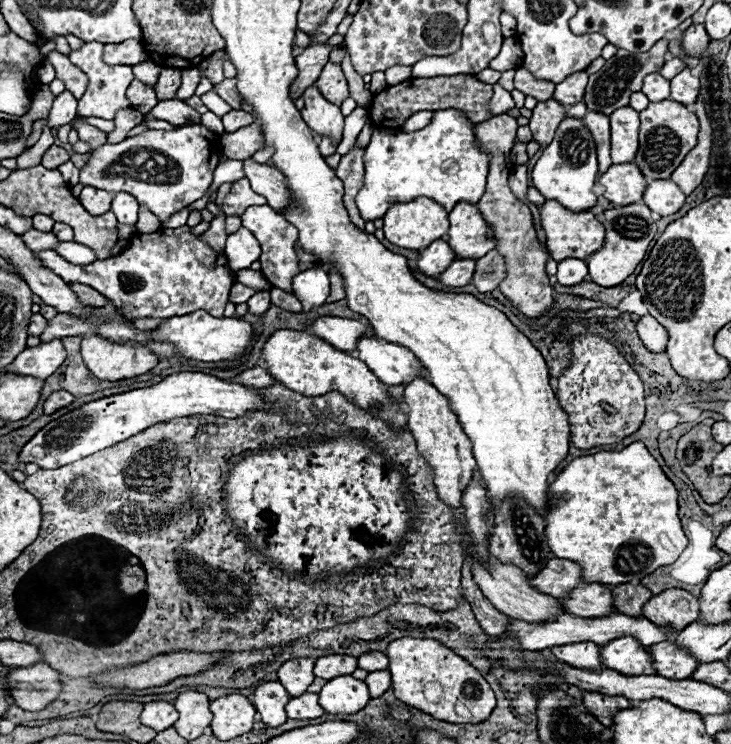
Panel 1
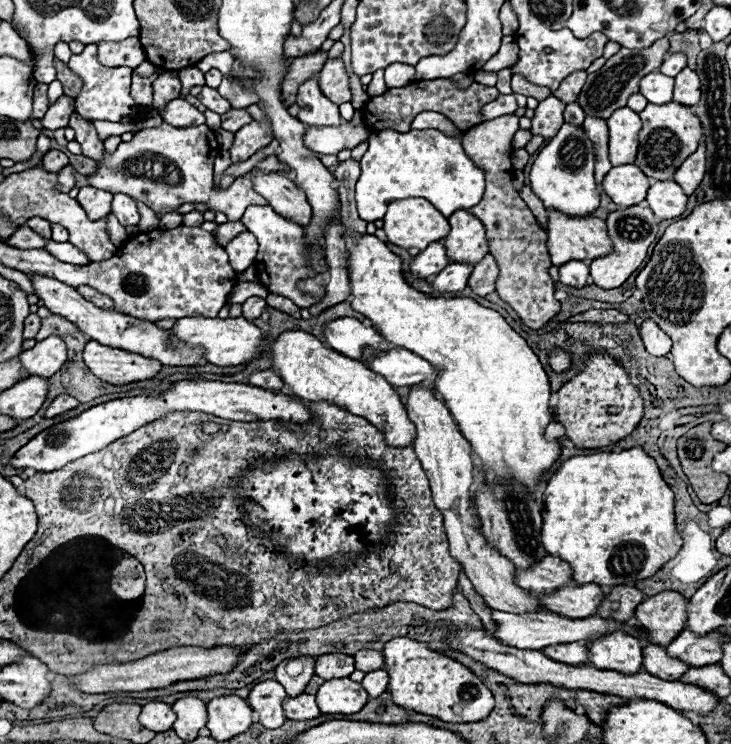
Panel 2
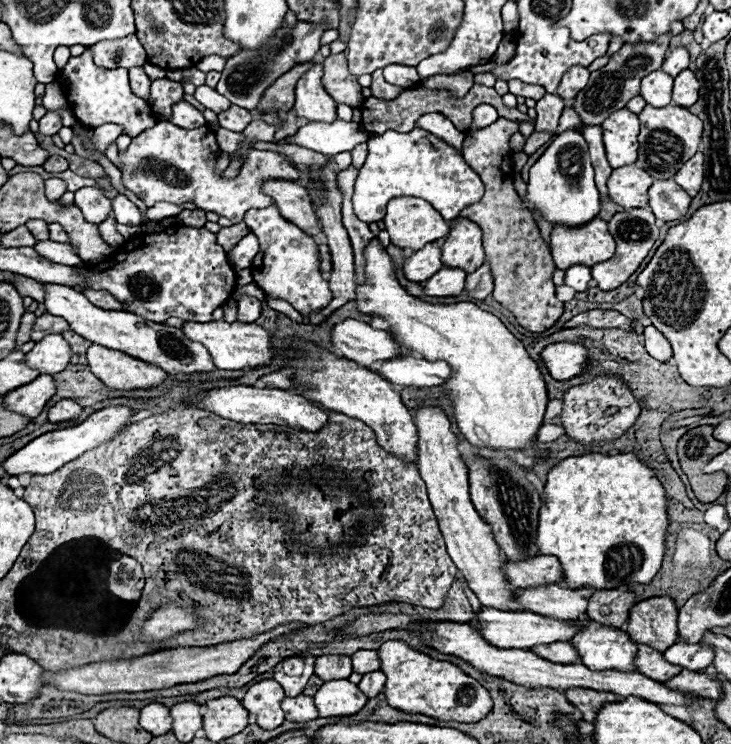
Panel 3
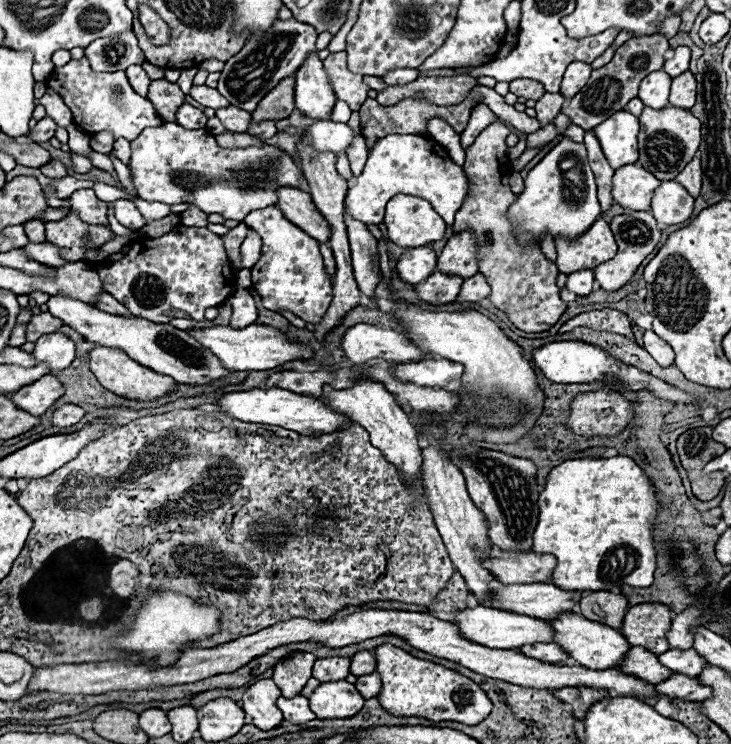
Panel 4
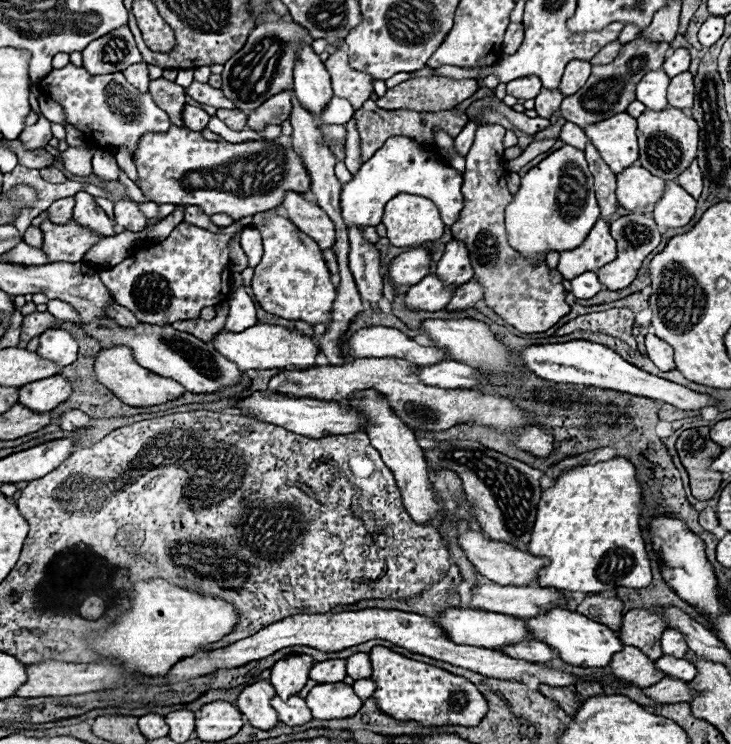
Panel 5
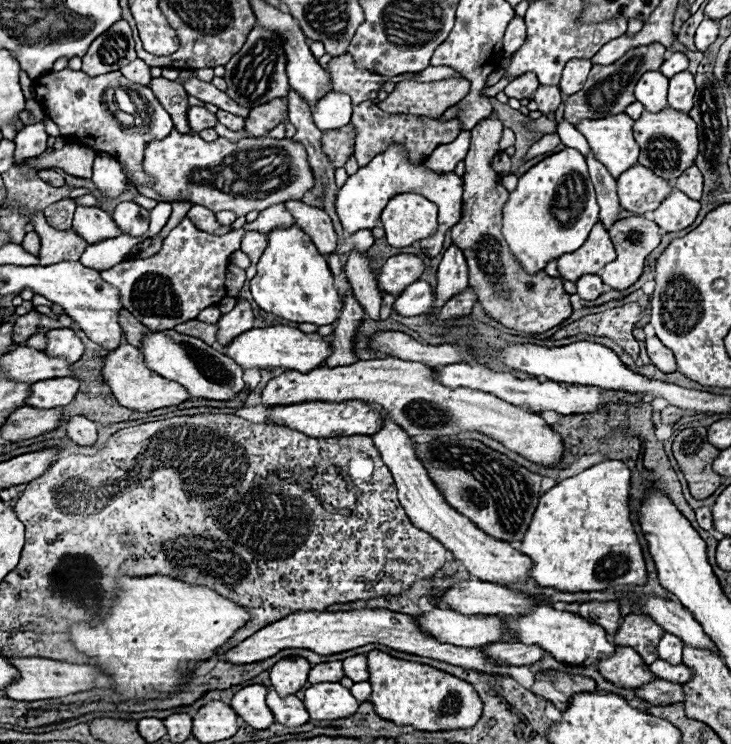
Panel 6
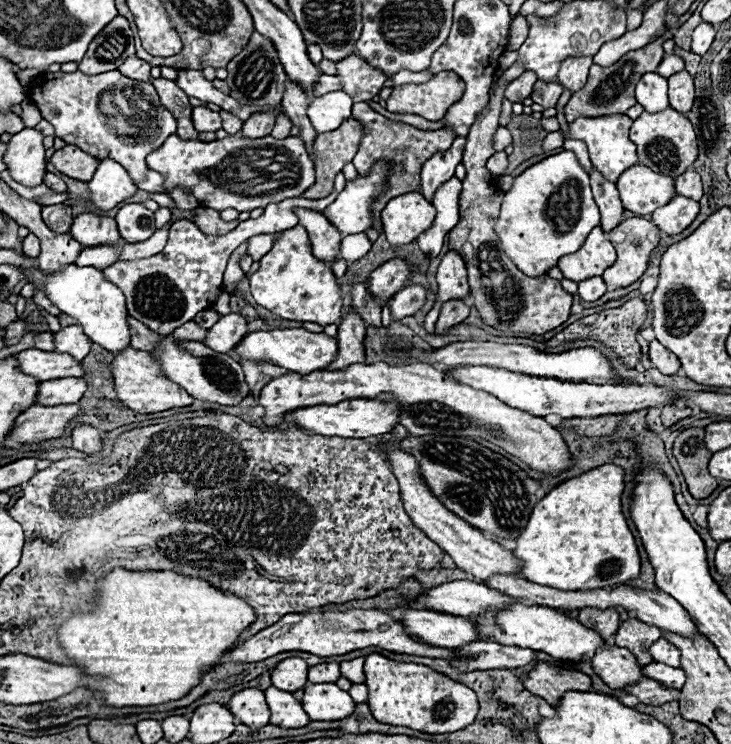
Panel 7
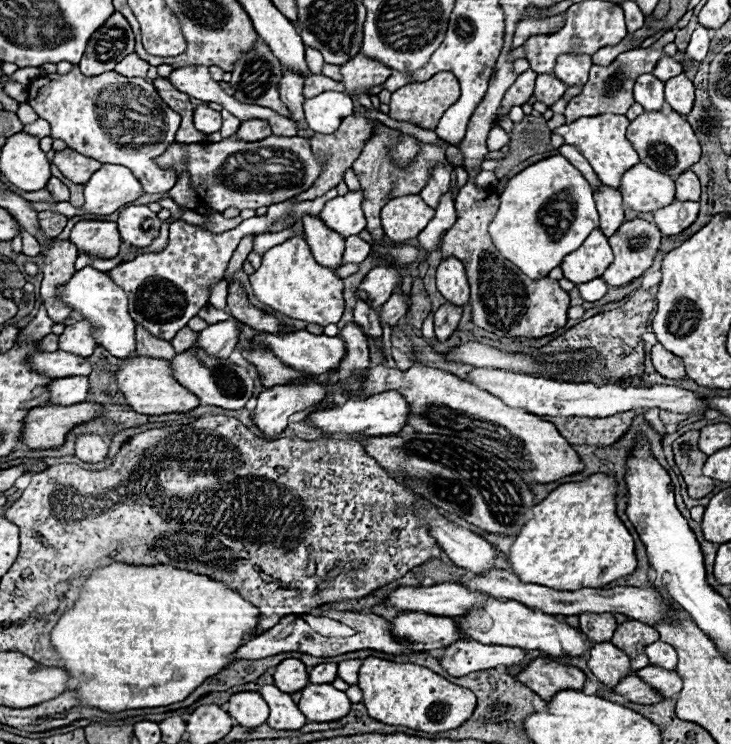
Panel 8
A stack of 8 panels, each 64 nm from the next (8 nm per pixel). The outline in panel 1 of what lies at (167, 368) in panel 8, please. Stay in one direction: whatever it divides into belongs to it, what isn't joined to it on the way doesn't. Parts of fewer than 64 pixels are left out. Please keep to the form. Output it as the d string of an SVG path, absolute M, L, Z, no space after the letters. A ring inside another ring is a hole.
M96 334L82 340L82 358L100 380L126 380L148 374L160 360L144 346L112 344Z

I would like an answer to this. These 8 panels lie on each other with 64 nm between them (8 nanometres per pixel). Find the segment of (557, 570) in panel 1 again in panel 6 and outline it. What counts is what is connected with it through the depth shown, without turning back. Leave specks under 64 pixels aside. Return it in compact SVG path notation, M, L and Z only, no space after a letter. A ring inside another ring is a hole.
M392 420L384 422L384 430L380 434L372 434L374 446L382 454L384 464L390 468L396 486L398 486L398 498L404 506L406 514L410 516L412 524L424 532L428 532L432 538L436 538L448 552L454 554L454 558L470 572L470 576L486 580L486 582L500 582L500 584L514 584L514 582L526 582L528 570L532 566L532 560L528 556L522 556L518 550L514 550L508 542L490 538L480 528L476 528L468 518L452 510L440 492L436 492L436 486L428 478L422 462L416 458L416 450L412 446L412 438L396 426Z

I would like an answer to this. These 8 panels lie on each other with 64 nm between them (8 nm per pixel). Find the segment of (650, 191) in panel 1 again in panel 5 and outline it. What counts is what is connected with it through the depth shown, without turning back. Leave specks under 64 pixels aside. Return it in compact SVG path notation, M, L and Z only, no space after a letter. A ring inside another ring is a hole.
M676 182L666 184L664 196L654 208L654 220L662 230L686 226L696 212L696 200Z

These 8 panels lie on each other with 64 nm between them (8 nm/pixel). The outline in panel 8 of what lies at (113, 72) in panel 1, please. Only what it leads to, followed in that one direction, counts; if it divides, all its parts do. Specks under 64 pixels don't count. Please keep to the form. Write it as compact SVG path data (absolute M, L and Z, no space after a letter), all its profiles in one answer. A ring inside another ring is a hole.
M72 66L68 74L46 74L40 80L44 84L38 90L30 90L28 104L40 118L50 122L52 138L64 140L68 148L102 164L128 166L148 194L168 192L174 186L176 172L158 166L154 158L162 156L174 142L180 114L162 102L152 82L146 78L126 78L116 72L114 80L110 80L110 74L88 78L78 66Z

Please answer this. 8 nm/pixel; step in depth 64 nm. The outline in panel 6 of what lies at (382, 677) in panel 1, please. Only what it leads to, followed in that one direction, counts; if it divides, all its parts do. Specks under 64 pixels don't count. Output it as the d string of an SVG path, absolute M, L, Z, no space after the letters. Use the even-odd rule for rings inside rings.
M356 682L356 684L350 688L350 692L352 692L352 696L354 696L358 702L364 702L364 700L370 698L372 688L370 688L368 682Z

